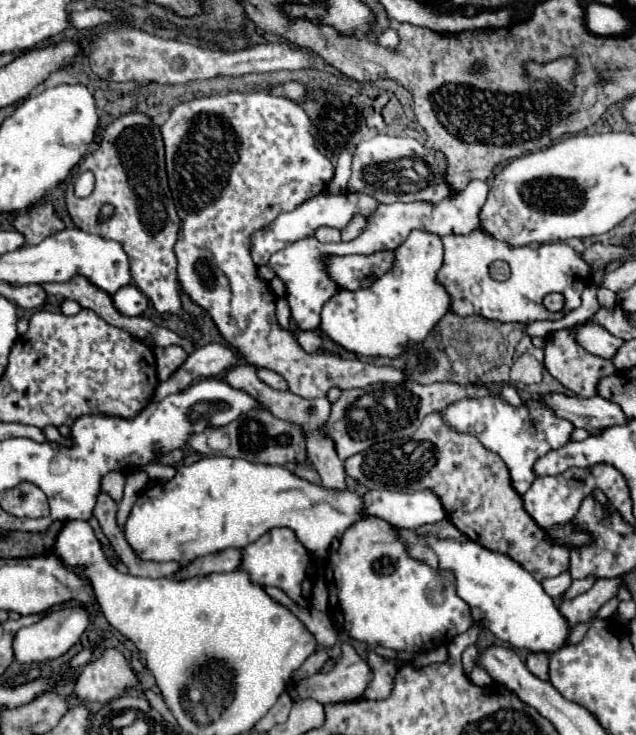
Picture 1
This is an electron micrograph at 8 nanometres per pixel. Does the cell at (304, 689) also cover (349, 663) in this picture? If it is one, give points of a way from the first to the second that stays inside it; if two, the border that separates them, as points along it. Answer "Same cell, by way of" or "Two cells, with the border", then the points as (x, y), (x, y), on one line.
Same cell, by way of (318, 681), (341, 668)

